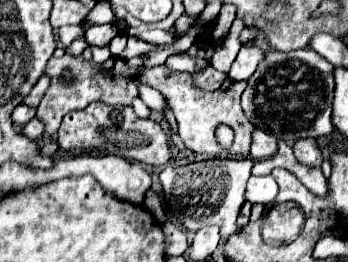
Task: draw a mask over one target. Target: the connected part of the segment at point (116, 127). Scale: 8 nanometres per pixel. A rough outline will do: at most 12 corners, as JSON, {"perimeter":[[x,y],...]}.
{"perimeter":[[92,102],[66,114],[62,150],[170,160],[158,122],[130,106]]}

